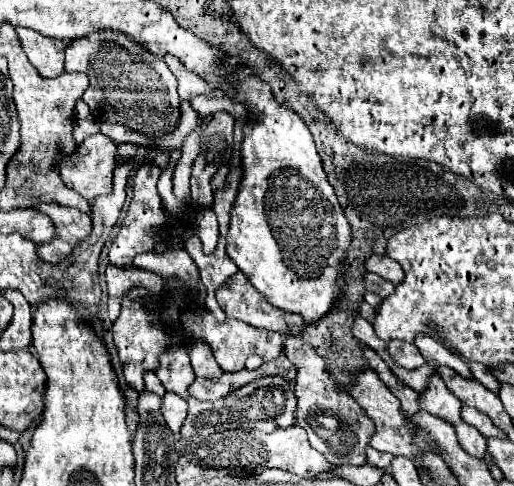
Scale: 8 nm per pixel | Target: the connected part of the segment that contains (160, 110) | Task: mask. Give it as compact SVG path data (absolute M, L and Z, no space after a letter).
M98 31L74 39L66 47L66 71L82 71L90 77L84 101L100 121L122 123L150 137L172 131L178 121L180 99L176 77L168 69L164 57L154 57L150 49L142 49L142 45L138 45L134 37L126 37L126 33Z

